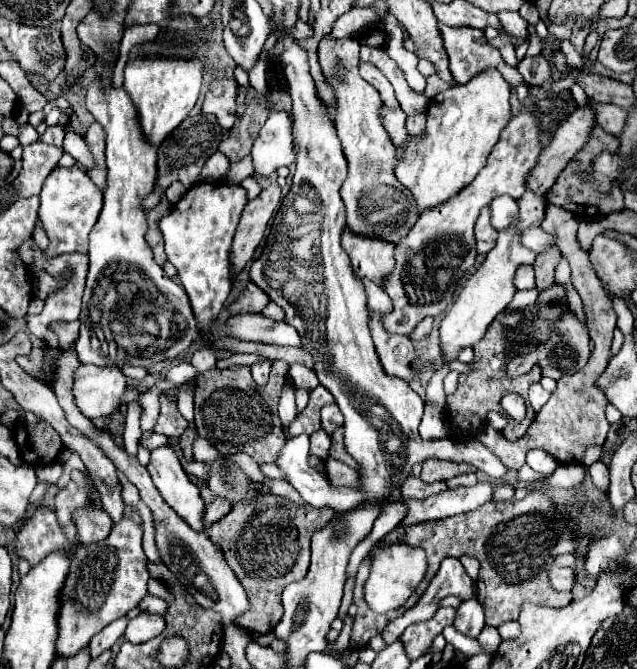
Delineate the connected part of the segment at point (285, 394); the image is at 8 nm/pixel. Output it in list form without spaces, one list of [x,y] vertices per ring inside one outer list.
[[[284,385],[282,395],[280,395],[280,403],[278,403],[278,415],[284,427],[288,427],[294,417],[296,417],[296,405],[294,405],[294,385]]]

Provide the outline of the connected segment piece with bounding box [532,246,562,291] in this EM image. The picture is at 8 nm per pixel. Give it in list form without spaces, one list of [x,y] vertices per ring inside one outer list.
[[[556,246],[536,257],[532,266],[535,270],[538,291],[544,291],[544,289],[548,289],[548,287],[554,285],[554,267],[560,261],[560,257],[562,255],[560,255],[560,251],[558,251]]]

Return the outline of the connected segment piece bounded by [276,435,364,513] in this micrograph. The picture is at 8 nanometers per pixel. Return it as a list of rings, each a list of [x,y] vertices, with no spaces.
[[[298,435],[286,441],[276,465],[286,473],[286,481],[302,495],[302,499],[312,505],[312,507],[330,507],[336,513],[348,513],[354,511],[358,507],[364,505],[364,493],[358,489],[348,489],[348,487],[334,487],[326,477],[318,475],[310,465],[308,465],[308,437],[306,435]]]

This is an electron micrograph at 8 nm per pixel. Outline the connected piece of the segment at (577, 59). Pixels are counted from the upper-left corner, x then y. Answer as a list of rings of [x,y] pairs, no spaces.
[[[568,40],[560,42],[560,50],[564,53],[566,61],[570,66],[583,67],[583,59],[575,48],[575,46]]]

